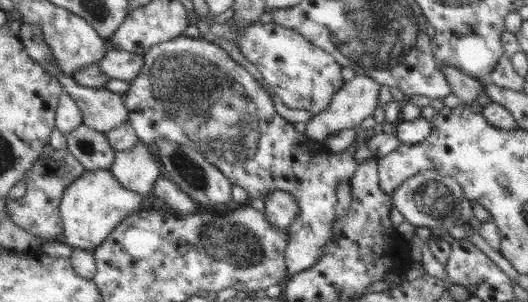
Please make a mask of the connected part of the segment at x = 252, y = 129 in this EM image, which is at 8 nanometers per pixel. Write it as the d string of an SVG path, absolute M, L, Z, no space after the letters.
M184 35L176 38L176 40L165 42L156 46L153 46L148 54L145 55L147 64L142 70L140 77L136 78L134 82L130 83L130 92L124 95L127 106L131 109L131 124L135 125L136 133L139 134L140 140L146 142L150 145L158 143L158 141L172 141L172 143L178 143L178 145L190 145L192 149L200 151L207 157L214 165L217 165L223 172L232 180L234 185L240 185L245 190L248 191L250 198L260 198L265 202L268 197L270 197L276 190L284 190L291 193L300 204L300 215L296 218L296 221L292 224L291 240L287 249L287 264L291 275L296 275L297 273L302 273L303 271L308 271L312 269L325 254L325 247L334 239L335 236L335 225L339 220L338 216L338 189L340 189L340 183L348 183L352 187L353 179L355 178L356 172L360 167L360 163L356 162L354 155L356 149L353 145L342 151L342 153L334 153L332 149L328 149L328 145L321 144L318 145L314 141L314 149L312 149L312 141L304 139L300 133L298 133L298 124L290 121L284 121L278 111L276 111L276 105L274 105L274 99L270 97L270 93L264 89L264 85L244 67L241 65L228 53L224 51L220 45L216 43L210 43L210 41L204 40L202 37L192 38L185 37Z

